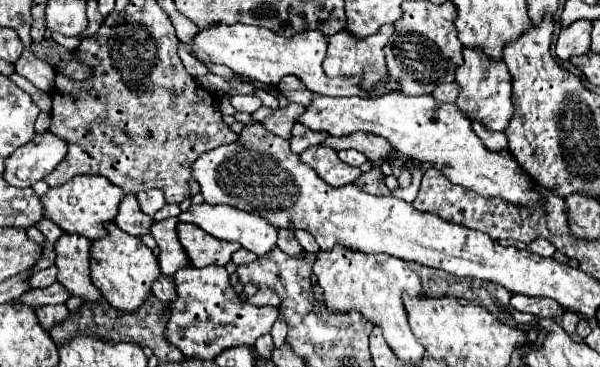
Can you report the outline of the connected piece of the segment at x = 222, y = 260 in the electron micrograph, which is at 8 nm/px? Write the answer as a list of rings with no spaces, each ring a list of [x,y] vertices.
[[[178,223],[178,239],[194,267],[226,265],[232,253],[240,249],[240,245],[236,243],[208,237],[204,229],[196,229],[196,225],[188,225],[188,223]]]

